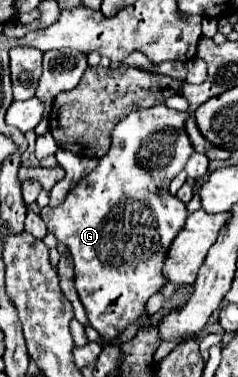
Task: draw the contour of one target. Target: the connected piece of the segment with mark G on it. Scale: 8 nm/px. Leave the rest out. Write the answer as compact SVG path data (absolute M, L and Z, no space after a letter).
M164 104L132 112L112 130L112 146L108 154L100 158L100 164L68 192L60 206L44 206L38 212L48 230L68 246L76 272L76 292L86 310L88 322L98 330L104 342L118 338L134 320L140 320L142 328L150 328L150 320L144 314L144 304L166 284L166 278L162 276L166 250L188 218L186 206L168 192L170 180L184 170L188 158L194 154L184 130L186 118L188 114L170 110Z

